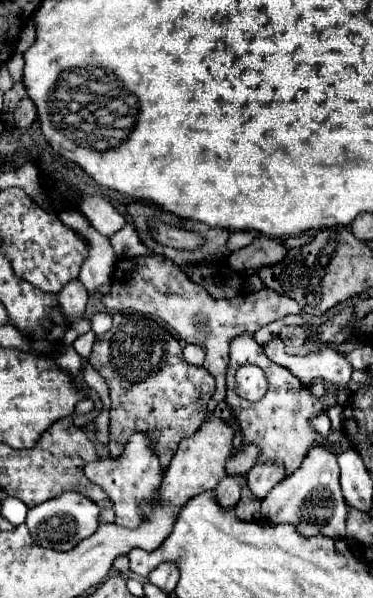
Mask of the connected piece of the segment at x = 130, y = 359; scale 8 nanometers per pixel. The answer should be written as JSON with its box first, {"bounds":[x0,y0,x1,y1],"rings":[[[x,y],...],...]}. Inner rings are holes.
{"bounds":[89,313,215,469],"rings":[[[115,313],[113,327],[99,335],[89,355],[89,363],[107,381],[111,391],[109,409],[109,449],[121,455],[123,443],[131,433],[143,431],[153,435],[153,445],[167,469],[181,439],[201,425],[207,403],[215,391],[215,379],[203,367],[189,365],[183,359],[181,343],[167,327],[137,313]]]}

